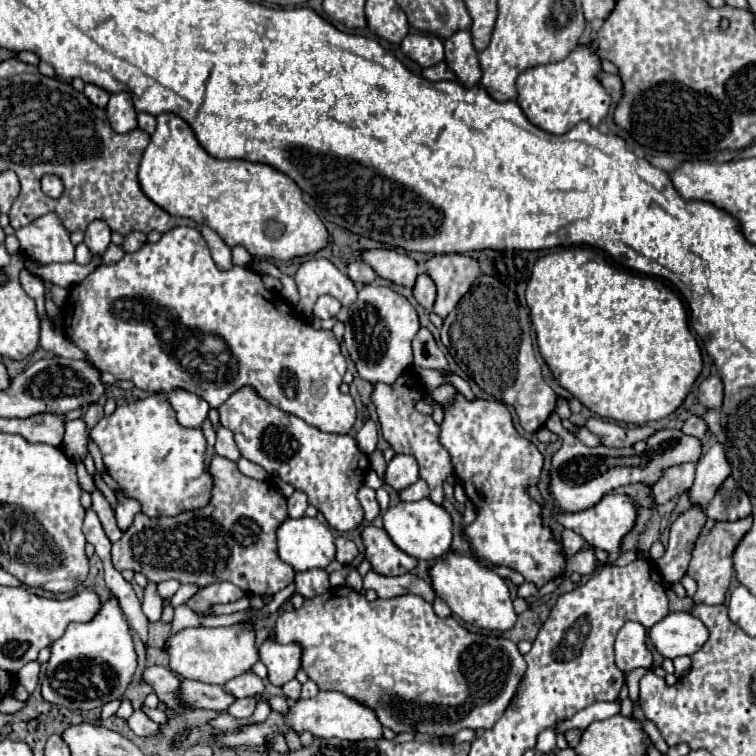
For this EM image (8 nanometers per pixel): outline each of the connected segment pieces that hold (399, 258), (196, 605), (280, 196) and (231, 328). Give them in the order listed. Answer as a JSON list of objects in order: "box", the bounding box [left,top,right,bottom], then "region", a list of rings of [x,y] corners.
[{"box":[361,249,419,289],"region":[[[395,249],[363,251],[361,261],[371,265],[379,277],[409,289],[413,289],[419,275],[419,265],[411,257],[407,257],[405,253],[397,253]]]},{"box":[187,581,247,615],"region":[[[221,581],[221,583],[213,583],[213,585],[207,585],[203,587],[195,597],[191,597],[187,601],[187,605],[201,613],[201,615],[207,615],[207,609],[213,605],[213,603],[233,603],[241,597],[245,597],[247,593],[241,591],[235,583],[229,583],[229,581]]]},{"box":[139,113,329,261],"region":[[[161,113],[157,115],[157,129],[151,135],[151,143],[147,145],[141,167],[139,167],[139,183],[143,193],[175,217],[189,217],[197,223],[205,223],[211,227],[229,247],[243,245],[253,257],[259,259],[279,259],[289,261],[295,257],[303,257],[309,253],[317,253],[327,247],[329,233],[317,213],[303,201],[303,191],[291,181],[287,175],[277,169],[261,163],[251,163],[245,159],[215,159],[211,157],[197,141],[189,123],[185,123],[179,115]]]},{"box":[65,227,355,433],"region":[[[175,227],[157,243],[145,243],[135,253],[125,253],[115,265],[101,265],[69,291],[65,305],[65,333],[85,351],[99,371],[127,379],[143,391],[167,393],[183,387],[203,397],[217,409],[233,391],[253,387],[257,395],[289,415],[327,433],[349,433],[355,423],[351,395],[339,391],[347,371],[339,341],[331,331],[317,331],[287,309],[285,299],[263,287],[253,269],[233,267],[219,271],[201,233],[193,227]]]}]

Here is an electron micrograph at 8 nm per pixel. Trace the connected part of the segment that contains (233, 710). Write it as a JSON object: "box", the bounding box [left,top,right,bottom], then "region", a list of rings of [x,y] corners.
{"box":[227,697,255,719],"region":[[[245,697],[245,699],[235,699],[233,705],[227,709],[229,715],[237,717],[237,719],[245,719],[251,717],[255,711],[255,699],[253,697]]]}

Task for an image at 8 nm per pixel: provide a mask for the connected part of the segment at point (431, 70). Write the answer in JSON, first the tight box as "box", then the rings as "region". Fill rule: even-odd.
{"box":[421,61,455,81],"region":[[[441,61],[441,63],[437,63],[437,65],[433,65],[433,67],[427,67],[427,69],[423,69],[421,71],[421,75],[425,77],[425,79],[429,79],[429,81],[455,81],[455,73]]]}

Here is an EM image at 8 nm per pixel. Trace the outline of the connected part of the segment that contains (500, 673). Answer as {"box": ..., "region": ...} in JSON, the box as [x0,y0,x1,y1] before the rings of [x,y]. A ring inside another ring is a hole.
{"box":[269,585,527,737],"region":[[[347,585],[339,587],[339,591],[337,589],[329,589],[325,595],[317,595],[313,599],[305,599],[301,609],[283,611],[277,617],[275,627],[269,633],[269,639],[275,639],[277,643],[297,643],[297,645],[301,645],[303,647],[301,669],[307,673],[307,677],[311,681],[317,683],[317,687],[321,691],[339,691],[343,695],[349,695],[351,699],[357,699],[361,705],[365,705],[371,711],[375,711],[375,715],[377,715],[377,719],[379,719],[379,723],[383,727],[389,727],[397,735],[399,733],[427,733],[427,735],[433,735],[433,737],[449,737],[449,735],[455,735],[459,729],[465,729],[465,727],[473,729],[473,731],[493,727],[493,723],[497,723],[497,719],[505,713],[509,701],[513,699],[515,689],[517,689],[521,677],[525,673],[525,667],[527,667],[523,655],[517,651],[517,645],[513,641],[471,633],[471,631],[463,629],[453,617],[445,617],[445,619],[435,617],[433,607],[427,601],[423,601],[421,597],[417,597],[417,595],[401,595],[401,597],[393,597],[393,599],[375,599],[373,603],[369,603],[365,599],[365,595],[355,593]]]}

